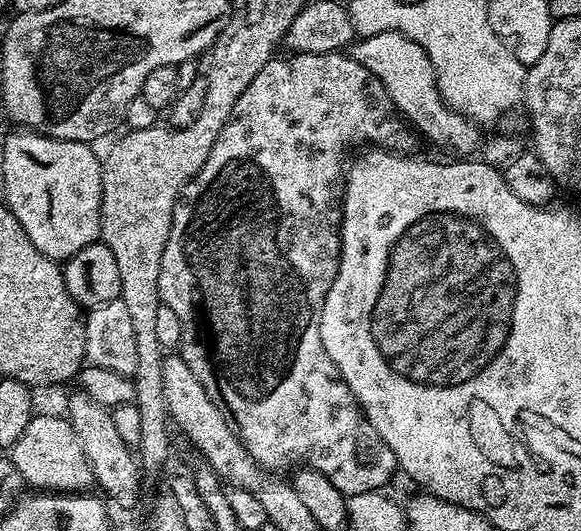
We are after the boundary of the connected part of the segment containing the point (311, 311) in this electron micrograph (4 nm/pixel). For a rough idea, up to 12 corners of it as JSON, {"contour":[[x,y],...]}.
{"contour":[[346,52],[276,55],[179,194],[199,281],[268,471],[386,490],[321,343],[343,156],[417,137]]}

